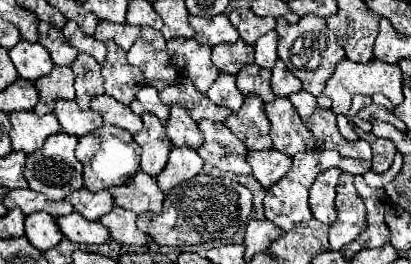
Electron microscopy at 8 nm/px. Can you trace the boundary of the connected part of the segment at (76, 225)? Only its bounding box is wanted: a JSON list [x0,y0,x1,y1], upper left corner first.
[57,212,109,244]

